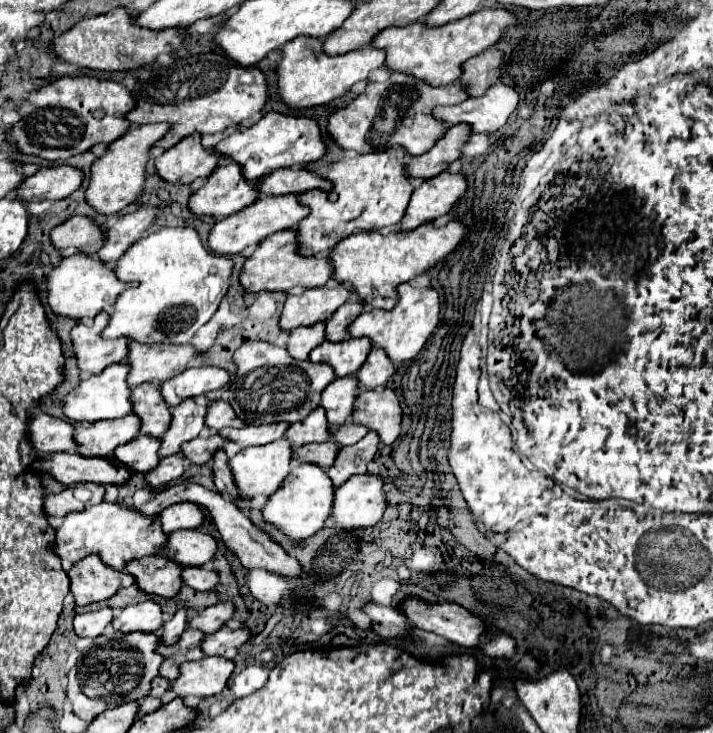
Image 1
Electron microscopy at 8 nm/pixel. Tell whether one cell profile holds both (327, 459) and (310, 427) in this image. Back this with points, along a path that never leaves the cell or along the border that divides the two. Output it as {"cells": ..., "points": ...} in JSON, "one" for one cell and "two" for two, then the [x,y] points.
{"cells":"two","points":[[294,448],[301,447],[302,445],[307,445],[310,443],[325,443],[326,441],[331,440]]}

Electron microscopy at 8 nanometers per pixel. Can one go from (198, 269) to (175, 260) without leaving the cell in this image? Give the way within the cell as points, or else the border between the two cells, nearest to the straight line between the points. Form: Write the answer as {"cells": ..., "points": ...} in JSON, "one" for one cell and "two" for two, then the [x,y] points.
{"cells":"one","points":[[184,269]]}

